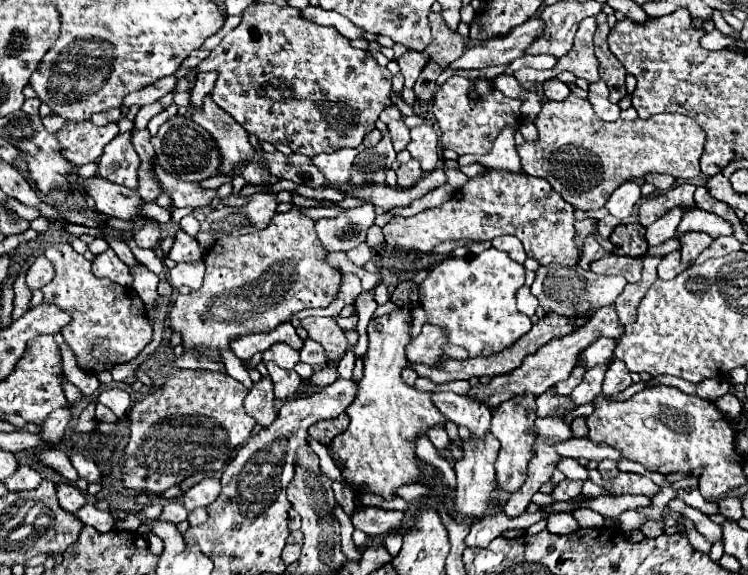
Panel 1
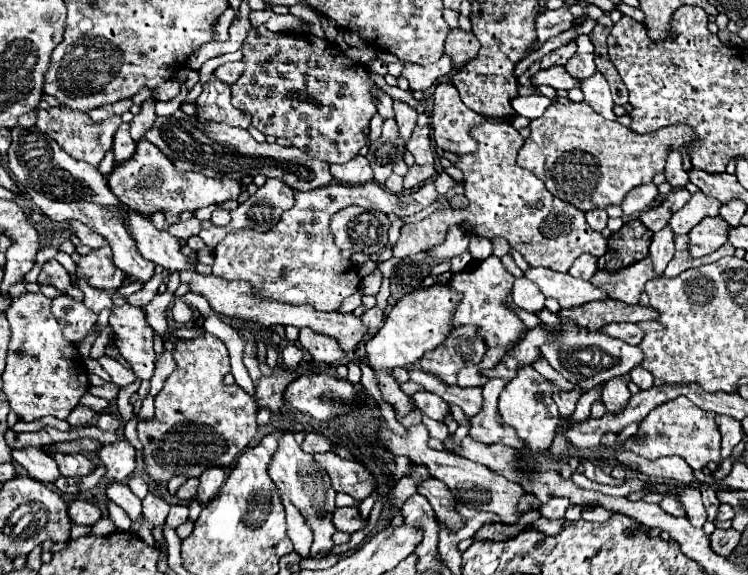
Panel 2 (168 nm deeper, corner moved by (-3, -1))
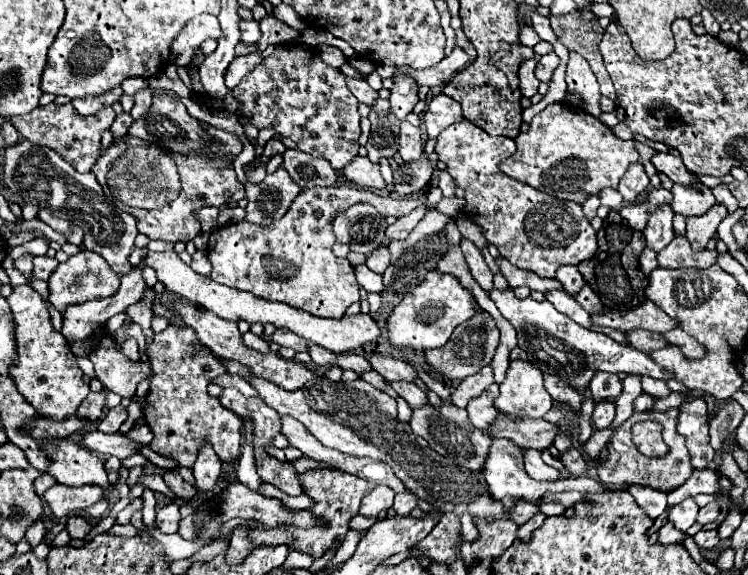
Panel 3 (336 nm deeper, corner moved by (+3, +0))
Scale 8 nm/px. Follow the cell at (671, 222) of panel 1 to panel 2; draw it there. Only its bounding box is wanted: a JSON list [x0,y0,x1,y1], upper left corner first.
[668,192,720,236]

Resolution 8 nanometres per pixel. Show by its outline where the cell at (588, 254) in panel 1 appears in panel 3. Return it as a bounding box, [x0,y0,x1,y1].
[556,265,584,297]

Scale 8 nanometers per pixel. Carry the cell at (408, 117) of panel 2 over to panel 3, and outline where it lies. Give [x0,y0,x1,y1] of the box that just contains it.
[390,69,418,121]

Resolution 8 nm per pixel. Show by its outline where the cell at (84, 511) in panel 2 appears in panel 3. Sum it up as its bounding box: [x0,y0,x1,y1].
[66,517,92,539]

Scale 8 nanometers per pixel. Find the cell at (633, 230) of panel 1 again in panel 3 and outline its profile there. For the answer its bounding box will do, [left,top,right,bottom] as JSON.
[578,211,648,311]

